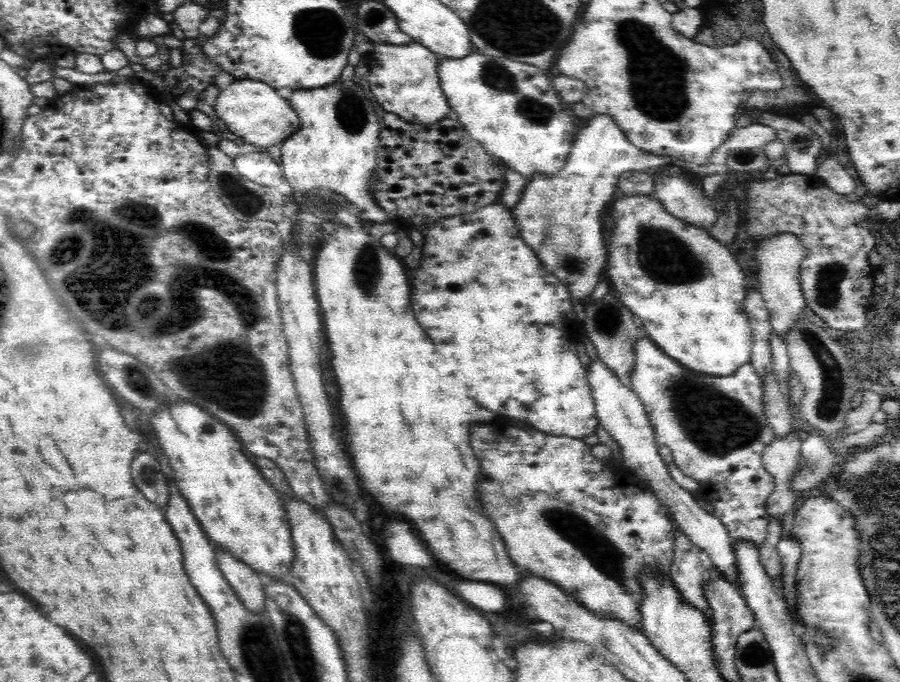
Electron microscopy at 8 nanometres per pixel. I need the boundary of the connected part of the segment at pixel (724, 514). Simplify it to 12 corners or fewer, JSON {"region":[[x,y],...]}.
{"region":[[650,337],[629,387],[659,447],[760,548],[775,437],[745,362],[699,374]]}

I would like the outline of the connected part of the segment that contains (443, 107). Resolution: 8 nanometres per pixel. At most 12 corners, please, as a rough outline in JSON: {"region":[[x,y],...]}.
{"region":[[414,40],[373,43],[366,78],[385,112],[453,117],[440,55]]}

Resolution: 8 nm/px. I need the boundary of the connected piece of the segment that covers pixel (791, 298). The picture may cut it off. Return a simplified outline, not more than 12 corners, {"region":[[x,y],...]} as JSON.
{"region":[[792,232],[755,244],[758,288],[784,340],[808,313],[805,248]]}

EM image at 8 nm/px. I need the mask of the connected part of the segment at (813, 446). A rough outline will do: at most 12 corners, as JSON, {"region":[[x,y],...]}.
{"region":[[804,434],[804,467],[791,487],[805,495],[831,480],[839,458],[826,435]]}

